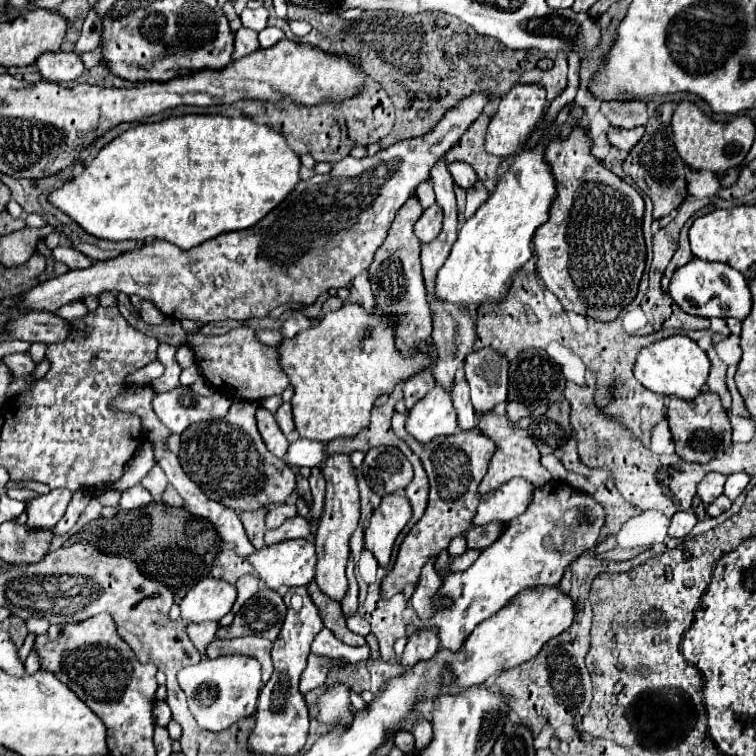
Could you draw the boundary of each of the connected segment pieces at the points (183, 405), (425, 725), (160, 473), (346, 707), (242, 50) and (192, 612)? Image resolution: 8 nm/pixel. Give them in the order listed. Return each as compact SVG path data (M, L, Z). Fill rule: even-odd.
M178 386L166 392L154 390L154 398L152 398L152 408L156 416L174 434L182 434L194 422L224 416L230 404L232 398L228 398L226 394L216 392L214 396L204 398L194 394L190 386Z
M420 718L420 722L414 726L412 734L414 734L415 739L415 749L422 750L432 741L433 730L431 723L428 720L424 720L424 718Z
M156 464L156 466L146 474L146 478L142 480L142 484L150 490L150 494L152 494L156 500L160 500L164 488L166 488L166 484L168 484L168 480L166 480L164 470Z
M332 684L326 692L318 698L316 704L318 720L330 724L346 724L352 720L350 700L348 700L348 686L346 684Z
M240 28L238 32L236 32L236 40L234 40L234 54L232 54L232 58L234 60L238 60L238 58L244 58L244 56L248 56L248 54L252 54L252 52L256 52L258 48L260 48L260 44L258 44L258 32L254 32L254 30L250 30L250 28Z
M204 578L188 590L180 602L180 612L186 622L220 620L226 616L236 600L236 588L226 580Z

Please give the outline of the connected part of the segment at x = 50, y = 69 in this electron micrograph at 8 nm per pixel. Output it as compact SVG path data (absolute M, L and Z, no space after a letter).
M44 52L38 56L36 66L46 82L56 84L76 80L84 72L84 62L76 52Z

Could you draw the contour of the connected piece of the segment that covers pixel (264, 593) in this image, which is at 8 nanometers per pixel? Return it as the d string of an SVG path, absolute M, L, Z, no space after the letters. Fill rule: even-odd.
M260 588L252 598L244 602L240 612L234 616L234 622L226 628L220 628L216 638L238 638L238 636L262 636L276 640L284 622L286 606L282 596L276 590Z

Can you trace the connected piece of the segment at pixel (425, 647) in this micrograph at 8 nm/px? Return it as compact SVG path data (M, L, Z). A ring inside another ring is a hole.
M424 628L408 636L408 642L402 654L404 670L408 670L408 666L414 666L416 660L424 660L436 654L436 650L440 648L440 638L436 632L438 632L436 628Z

